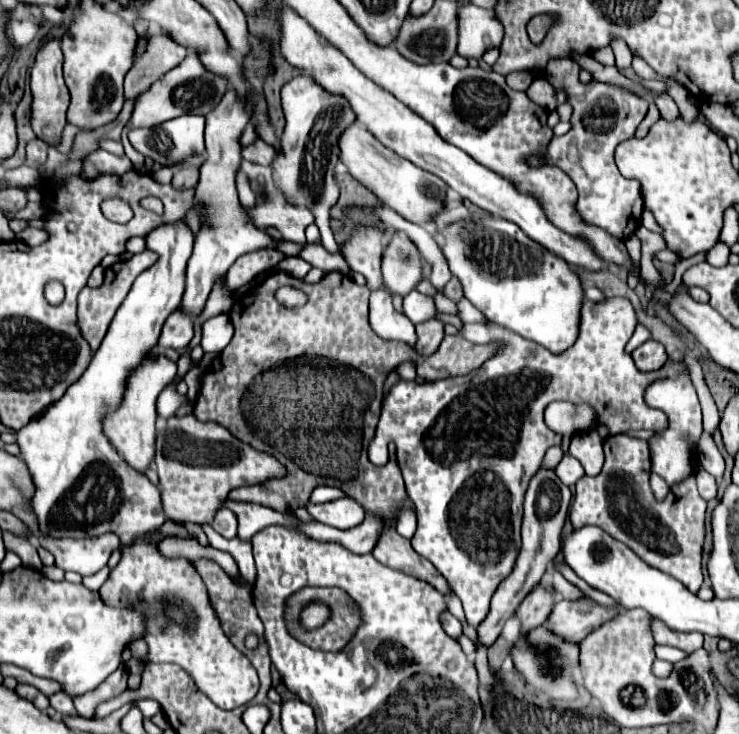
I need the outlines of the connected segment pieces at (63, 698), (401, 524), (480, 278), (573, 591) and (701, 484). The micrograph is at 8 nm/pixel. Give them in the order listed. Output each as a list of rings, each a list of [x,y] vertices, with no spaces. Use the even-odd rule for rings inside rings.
[[[60,691],[49,697],[50,706],[62,715],[70,715],[75,712],[72,699]]]
[[[401,511],[399,513],[399,519],[397,519],[397,533],[405,539],[411,539],[413,533],[415,533],[415,527],[417,527],[417,519],[415,519],[415,513],[411,511]]]
[[[483,217],[481,223],[451,223],[433,235],[441,253],[449,263],[449,271],[463,285],[463,295],[489,319],[525,339],[531,339],[553,353],[563,353],[579,335],[579,309],[583,303],[583,289],[579,277],[569,269],[563,259],[545,251],[539,243],[531,241],[515,223],[499,217]]]
[[[553,569],[553,585],[557,587],[555,591],[563,597],[563,599],[579,599],[579,597],[583,597],[583,593],[575,587],[575,585],[571,585],[559,571],[555,571]]]
[[[697,471],[695,473],[695,477],[697,477],[697,487],[699,487],[699,495],[705,499],[705,501],[709,501],[714,499],[717,496],[718,487],[714,477],[711,477],[707,471]]]

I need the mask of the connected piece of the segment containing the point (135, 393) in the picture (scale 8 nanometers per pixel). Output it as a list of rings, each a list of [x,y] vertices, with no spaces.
[[[149,355],[143,361],[143,367],[135,369],[131,373],[131,379],[127,381],[127,393],[125,399],[121,403],[121,407],[107,415],[103,421],[103,429],[105,435],[111,439],[111,443],[115,445],[115,449],[125,457],[125,461],[139,469],[145,471],[155,455],[155,419],[157,419],[157,411],[155,411],[155,399],[157,395],[165,389],[165,385],[169,385],[173,381],[173,377],[177,375],[177,363],[167,359],[167,357],[159,357],[157,361],[153,361]]]

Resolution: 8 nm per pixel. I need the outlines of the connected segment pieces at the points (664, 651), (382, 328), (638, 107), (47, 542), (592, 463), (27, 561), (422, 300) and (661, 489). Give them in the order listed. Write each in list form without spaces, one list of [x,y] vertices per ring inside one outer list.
[[[655,645],[655,655],[657,658],[665,661],[669,661],[671,663],[676,663],[681,659],[684,659],[688,654],[680,649],[670,647],[670,646],[662,646]]]
[[[375,291],[371,293],[371,303],[369,303],[369,323],[371,329],[387,341],[403,341],[409,345],[415,345],[417,335],[415,335],[415,325],[407,321],[407,317],[401,317],[393,309],[391,297],[385,291]]]
[[[553,59],[549,61],[547,65],[547,81],[559,89],[563,87],[567,91],[567,101],[573,105],[573,117],[571,117],[571,123],[573,123],[573,129],[563,135],[563,137],[553,137],[551,143],[547,145],[547,151],[541,151],[541,153],[533,153],[527,157],[527,165],[531,167],[539,167],[543,163],[551,163],[555,167],[559,167],[561,171],[565,171],[571,181],[577,185],[577,191],[579,191],[579,197],[577,197],[577,203],[575,203],[575,209],[579,213],[579,217],[587,223],[587,225],[595,225],[595,227],[601,227],[605,229],[609,235],[617,237],[619,241],[625,241],[627,237],[631,237],[639,227],[641,227],[641,213],[643,213],[643,197],[641,197],[641,183],[635,181],[635,179],[625,179],[617,165],[615,165],[615,159],[613,159],[613,153],[615,153],[615,147],[633,137],[635,135],[635,129],[637,125],[643,121],[643,117],[647,115],[647,99],[641,99],[629,91],[623,91],[619,87],[611,87],[607,83],[597,83],[597,81],[591,81],[591,83],[579,83],[579,71],[581,67],[571,61],[571,59]]]
[[[35,531],[35,541],[55,555],[57,567],[65,571],[75,571],[83,577],[101,571],[107,565],[113,549],[121,545],[119,539],[115,539],[115,535],[111,533],[91,539],[53,539]]]
[[[595,431],[579,433],[571,439],[569,455],[573,455],[587,475],[599,475],[603,467],[603,439]]]
[[[3,531],[3,541],[5,541],[5,547],[13,553],[17,553],[23,561],[25,567],[31,567],[31,569],[41,569],[41,559],[37,555],[37,547],[33,543],[27,543],[25,539],[19,539],[15,537],[13,533],[7,533]]]
[[[411,291],[403,297],[403,313],[413,323],[423,323],[427,319],[433,319],[437,309],[435,309],[435,303],[429,295],[423,295],[419,291]]]
[[[651,473],[651,489],[653,489],[655,499],[659,499],[659,501],[663,501],[663,499],[665,499],[665,495],[669,493],[669,487],[665,485],[665,481],[663,481],[663,479],[659,479],[655,473]]]

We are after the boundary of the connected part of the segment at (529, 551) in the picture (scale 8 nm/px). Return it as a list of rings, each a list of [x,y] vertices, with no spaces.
[[[541,467],[535,473],[535,477],[531,479],[529,489],[525,493],[525,503],[523,503],[525,513],[523,513],[523,527],[521,527],[523,547],[521,547],[517,565],[515,565],[513,573],[495,591],[495,595],[491,599],[491,611],[485,617],[485,621],[477,627],[477,641],[481,645],[491,647],[495,643],[495,639],[499,637],[499,633],[503,629],[503,623],[517,611],[519,603],[529,595],[529,591],[535,587],[535,583],[541,581],[547,565],[559,553],[559,549],[561,549],[559,533],[563,529],[563,523],[565,523],[565,517],[569,511],[569,501],[571,501],[571,491],[559,481],[555,471]]]

